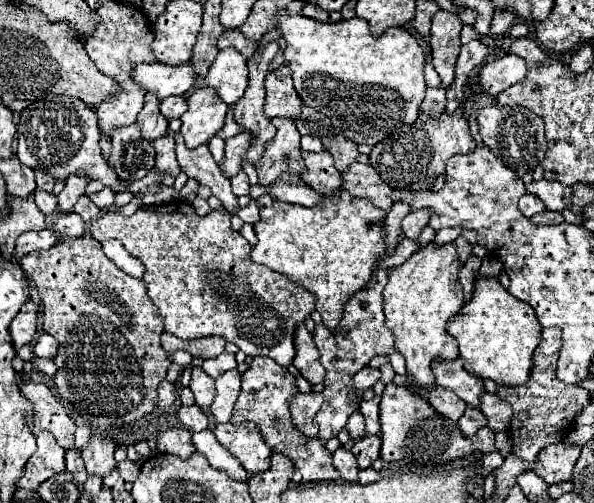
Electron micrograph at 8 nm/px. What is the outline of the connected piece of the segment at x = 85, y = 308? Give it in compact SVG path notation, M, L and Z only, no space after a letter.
M85 234L81 238L63 238L45 252L25 254L21 258L21 268L39 292L43 330L59 340L59 352L55 356L55 386L67 402L71 402L81 414L89 416L87 420L91 422L93 438L105 436L105 446L91 448L91 462L85 464L89 476L103 478L111 474L117 464L113 460L113 452L117 448L117 442L113 440L113 430L153 412L157 402L157 384L165 380L167 368L171 366L171 358L159 342L163 320L159 318L155 306L147 296L145 282L139 278L131 278L129 274L119 270L103 254L101 244L91 234Z

